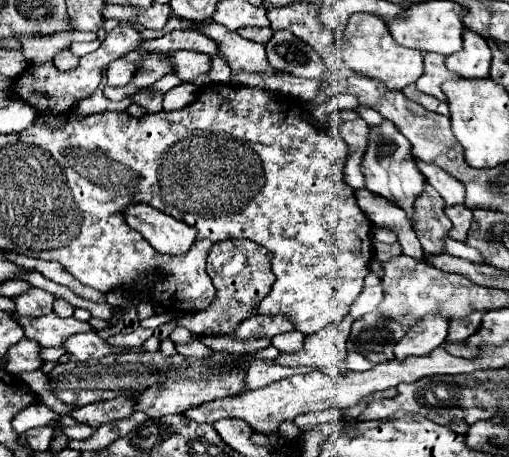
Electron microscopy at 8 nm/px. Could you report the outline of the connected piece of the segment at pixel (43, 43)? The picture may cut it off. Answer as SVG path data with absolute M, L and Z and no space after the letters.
M61 32L57 36L17 36L21 42L23 54L27 56L29 64L51 62L57 52L61 52L71 42L90 42L97 39L95 32Z

